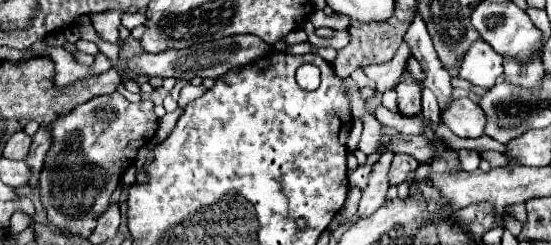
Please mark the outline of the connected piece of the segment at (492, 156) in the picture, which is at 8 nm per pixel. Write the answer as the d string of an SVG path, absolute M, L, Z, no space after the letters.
M484 151L481 153L482 159L492 163L492 167L507 166L509 159L507 159L502 153L497 151Z

